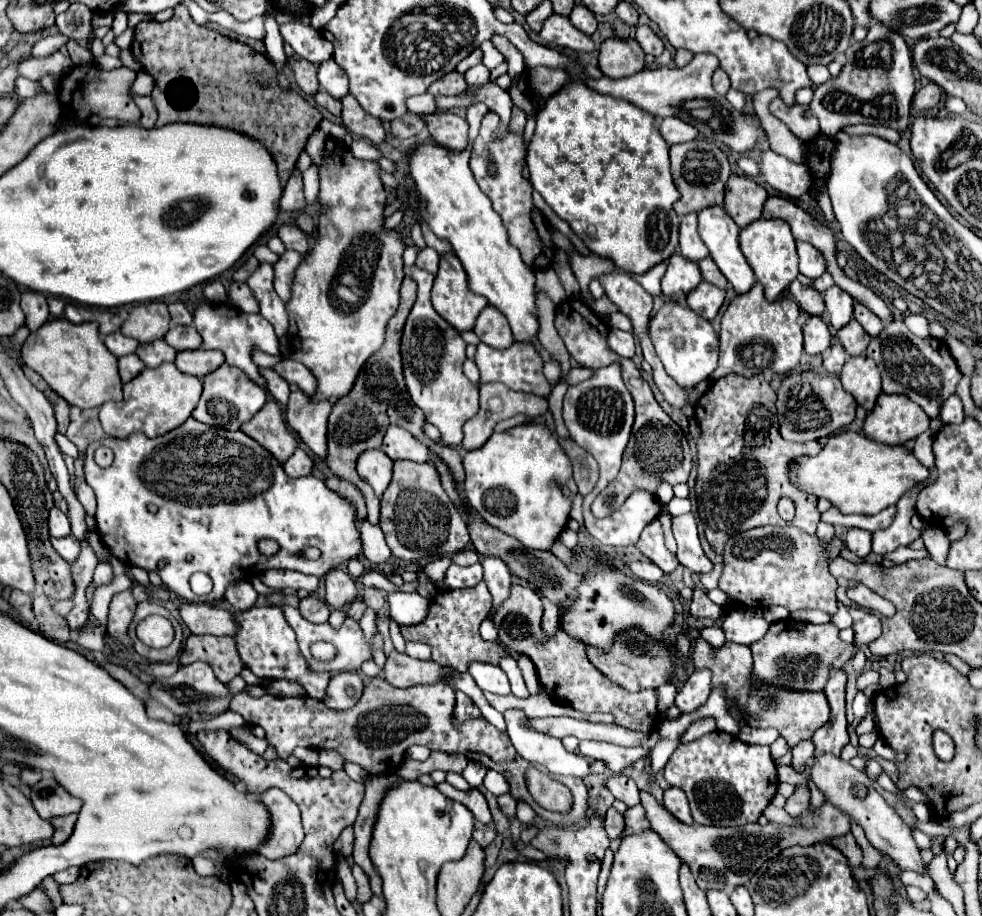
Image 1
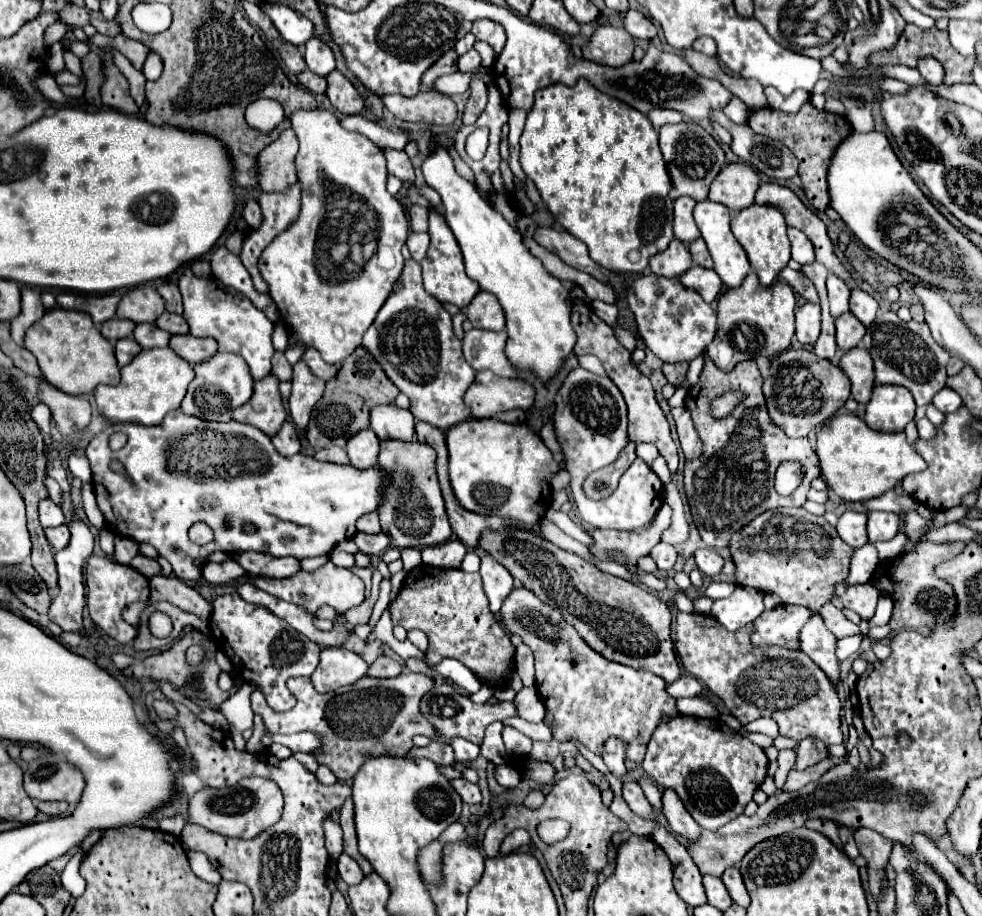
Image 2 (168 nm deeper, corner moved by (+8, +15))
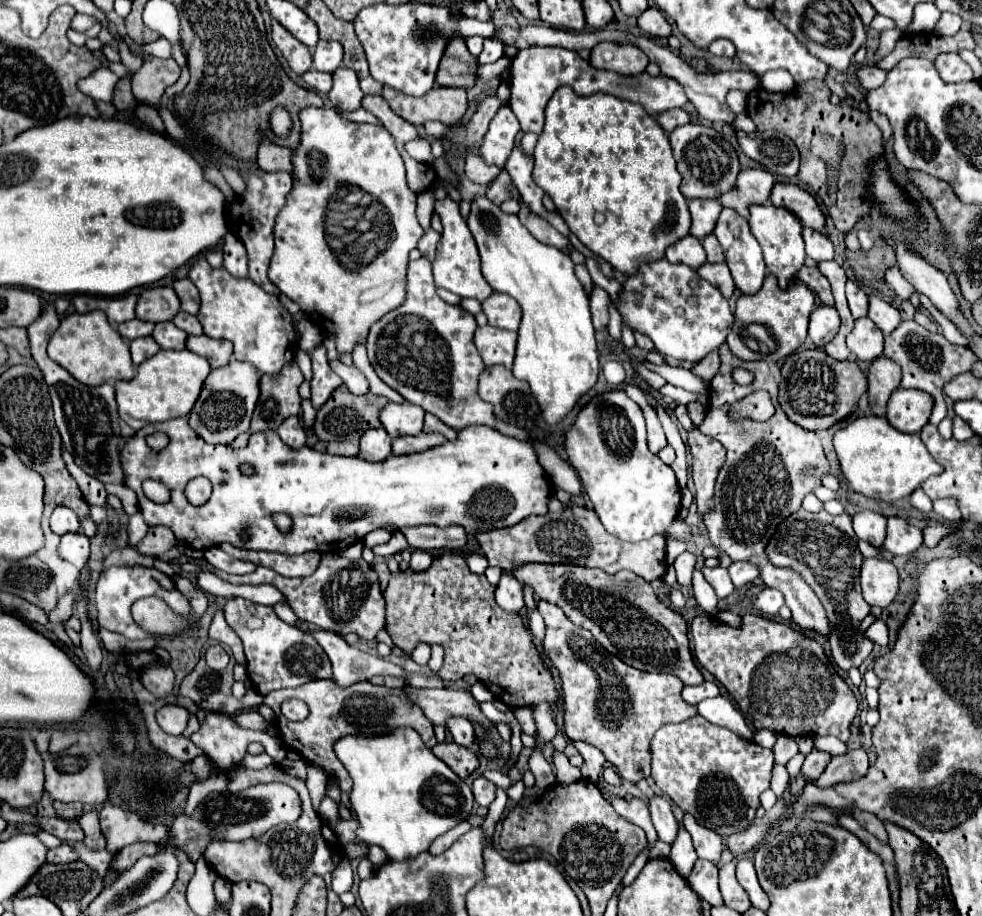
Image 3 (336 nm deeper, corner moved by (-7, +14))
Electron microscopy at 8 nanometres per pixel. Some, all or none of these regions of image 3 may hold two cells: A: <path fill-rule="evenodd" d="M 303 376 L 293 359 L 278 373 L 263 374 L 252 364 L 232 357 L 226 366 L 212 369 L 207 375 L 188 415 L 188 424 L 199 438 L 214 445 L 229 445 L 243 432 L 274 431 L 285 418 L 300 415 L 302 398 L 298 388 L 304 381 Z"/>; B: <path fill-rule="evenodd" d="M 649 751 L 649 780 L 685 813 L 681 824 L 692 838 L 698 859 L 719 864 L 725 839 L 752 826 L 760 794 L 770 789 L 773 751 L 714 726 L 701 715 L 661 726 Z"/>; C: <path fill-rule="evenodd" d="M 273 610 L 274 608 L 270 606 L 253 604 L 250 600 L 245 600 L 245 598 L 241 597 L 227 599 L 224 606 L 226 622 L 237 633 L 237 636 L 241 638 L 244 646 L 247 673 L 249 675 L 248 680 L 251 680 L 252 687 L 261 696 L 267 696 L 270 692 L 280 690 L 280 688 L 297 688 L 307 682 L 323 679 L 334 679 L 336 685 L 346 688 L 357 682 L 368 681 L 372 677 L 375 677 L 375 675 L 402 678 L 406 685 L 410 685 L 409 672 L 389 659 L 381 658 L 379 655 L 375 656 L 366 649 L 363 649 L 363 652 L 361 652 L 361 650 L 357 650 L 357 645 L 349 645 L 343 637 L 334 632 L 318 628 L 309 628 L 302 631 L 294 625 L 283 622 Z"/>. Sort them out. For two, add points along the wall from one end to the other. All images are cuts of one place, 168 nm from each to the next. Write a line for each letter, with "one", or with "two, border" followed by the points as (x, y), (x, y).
A: two, border (260, 373), (258, 379), (259, 395), (250, 419), (250, 430)
B: two, border (685, 813), (688, 813), (698, 823), (708, 829), (712, 829), (724, 839)
C: two, border (304, 632), (308, 633), (326, 653), (334, 678)

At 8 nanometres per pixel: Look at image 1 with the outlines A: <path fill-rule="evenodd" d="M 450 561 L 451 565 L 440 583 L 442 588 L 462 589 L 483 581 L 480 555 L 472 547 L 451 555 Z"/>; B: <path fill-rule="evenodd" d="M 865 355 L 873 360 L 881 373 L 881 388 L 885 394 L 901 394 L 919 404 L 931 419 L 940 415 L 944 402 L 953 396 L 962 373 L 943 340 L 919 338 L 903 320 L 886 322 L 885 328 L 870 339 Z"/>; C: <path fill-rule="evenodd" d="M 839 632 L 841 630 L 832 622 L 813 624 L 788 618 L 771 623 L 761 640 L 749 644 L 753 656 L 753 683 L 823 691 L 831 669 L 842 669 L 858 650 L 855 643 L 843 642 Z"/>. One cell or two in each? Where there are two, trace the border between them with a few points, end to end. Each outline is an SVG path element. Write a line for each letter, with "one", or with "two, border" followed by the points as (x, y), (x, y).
A: two, border (479, 560), (465, 566), (456, 563), (451, 564)
B: one
C: one

